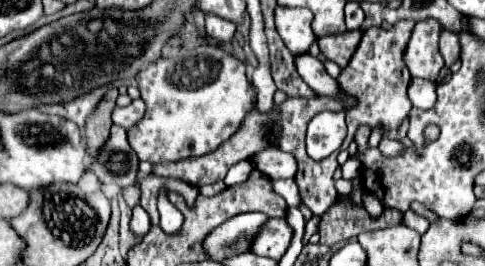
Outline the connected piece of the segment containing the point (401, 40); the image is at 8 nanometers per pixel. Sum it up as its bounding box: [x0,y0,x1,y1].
[337,20,415,150]

